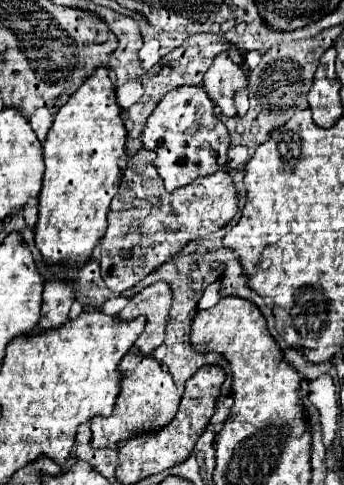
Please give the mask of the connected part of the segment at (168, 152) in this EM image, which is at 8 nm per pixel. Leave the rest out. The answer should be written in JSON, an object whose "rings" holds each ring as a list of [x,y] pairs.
{"rings":[[[187,85],[183,89],[169,91],[147,119],[141,141],[143,147],[157,151],[155,167],[163,177],[167,191],[183,187],[199,175],[215,173],[225,167],[229,133],[225,125],[215,117],[213,109],[215,105],[201,85]]]}

